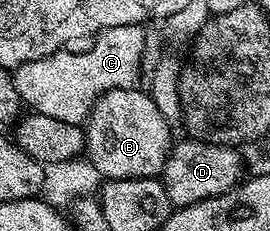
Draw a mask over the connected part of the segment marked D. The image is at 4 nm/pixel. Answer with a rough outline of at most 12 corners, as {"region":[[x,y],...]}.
{"region":[[176,141],[161,181],[172,207],[238,186],[238,149]]}

